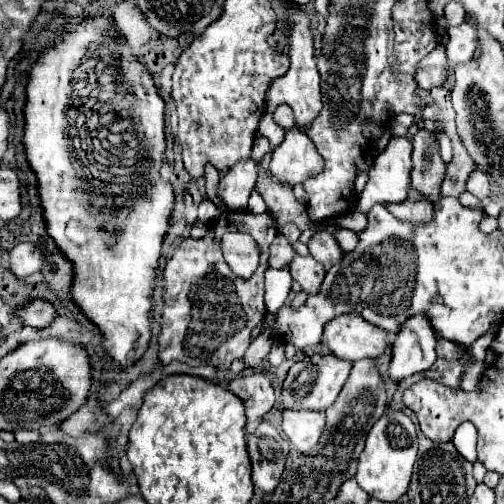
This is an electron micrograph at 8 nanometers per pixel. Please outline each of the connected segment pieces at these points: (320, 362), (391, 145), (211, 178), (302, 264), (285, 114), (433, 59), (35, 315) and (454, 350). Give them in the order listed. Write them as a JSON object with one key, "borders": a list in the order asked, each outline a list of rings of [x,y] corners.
{"borders":[[[[311,355],[305,357],[301,361],[297,361],[285,381],[283,381],[283,407],[285,409],[313,409],[313,411],[325,411],[327,407],[331,407],[339,395],[339,391],[343,389],[347,377],[351,373],[351,361],[339,359],[335,355]]],[[[391,137],[385,151],[375,157],[371,177],[359,197],[357,209],[367,213],[375,203],[401,203],[411,187],[411,141]]],[[[213,165],[205,167],[205,181],[207,181],[207,197],[223,209],[223,203],[217,199],[217,183],[219,183],[219,171],[215,171]]],[[[297,255],[289,263],[289,267],[291,267],[293,279],[301,285],[301,289],[307,295],[319,293],[319,285],[323,283],[323,277],[325,277],[325,267],[323,265],[319,265],[313,257],[301,257],[301,255]]],[[[279,105],[279,107],[275,109],[275,113],[273,113],[273,121],[275,121],[281,129],[289,131],[289,129],[295,125],[295,117],[293,117],[293,113],[291,113],[291,107],[289,107],[289,105]]],[[[439,45],[419,63],[419,73],[415,77],[417,77],[421,89],[431,89],[431,87],[443,85],[447,81],[449,73],[451,73],[451,67],[449,67],[445,47]]],[[[35,299],[35,301],[31,301],[31,303],[23,309],[23,315],[21,315],[21,317],[23,317],[23,323],[25,323],[25,325],[43,329],[43,327],[49,327],[49,325],[55,321],[57,309],[55,309],[55,305],[49,303],[49,301]]],[[[439,337],[437,339],[437,353],[439,353],[439,357],[431,367],[431,369],[437,369],[437,381],[445,383],[451,389],[459,389],[463,371],[471,361],[467,347],[461,349],[461,345]]]]}

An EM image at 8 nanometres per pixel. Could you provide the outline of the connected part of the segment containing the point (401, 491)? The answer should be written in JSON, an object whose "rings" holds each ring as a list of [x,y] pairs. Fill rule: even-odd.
{"rings":[[[399,411],[397,415],[383,415],[367,433],[365,449],[359,455],[355,479],[363,491],[379,501],[399,501],[405,495],[411,479],[411,471],[417,459],[417,435],[413,421]]]}

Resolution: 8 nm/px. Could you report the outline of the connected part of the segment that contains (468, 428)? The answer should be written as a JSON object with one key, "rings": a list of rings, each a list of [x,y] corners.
{"rings":[[[465,421],[457,427],[455,437],[453,437],[455,447],[459,449],[459,453],[467,459],[467,461],[475,461],[477,453],[475,453],[475,445],[477,445],[477,429],[471,421]]]}

